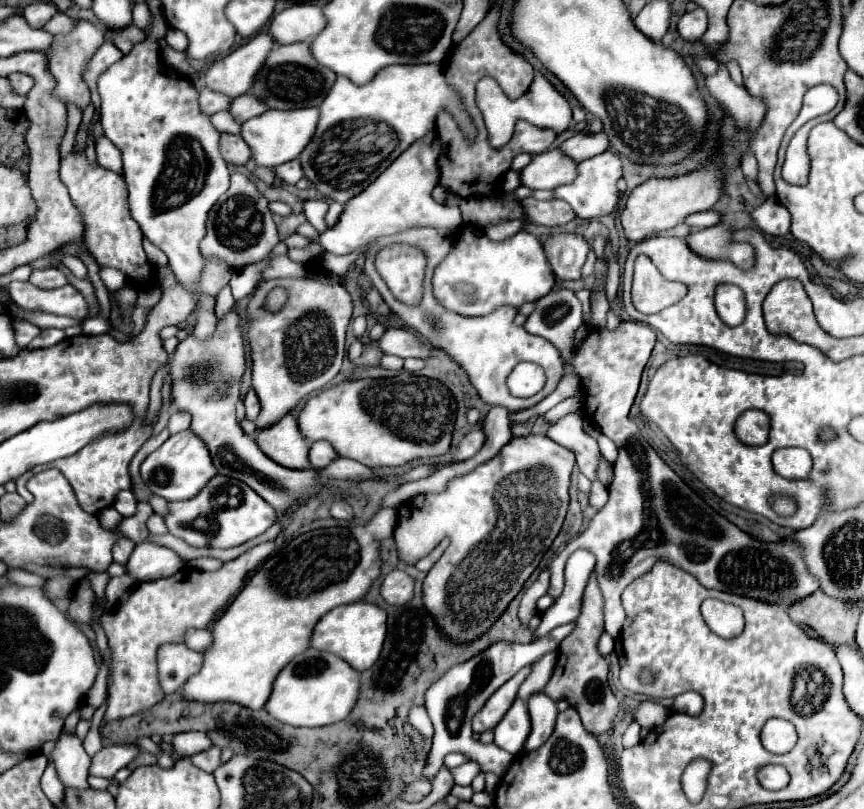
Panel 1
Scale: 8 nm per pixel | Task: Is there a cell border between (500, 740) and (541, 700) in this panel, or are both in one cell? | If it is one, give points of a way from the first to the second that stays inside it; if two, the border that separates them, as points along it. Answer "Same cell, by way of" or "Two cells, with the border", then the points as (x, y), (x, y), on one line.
Two cells, with the border (522, 753), (525, 740), (527, 740), (527, 736), (529, 736), (530, 734), (530, 716), (528, 708), (526, 707), (526, 703)

